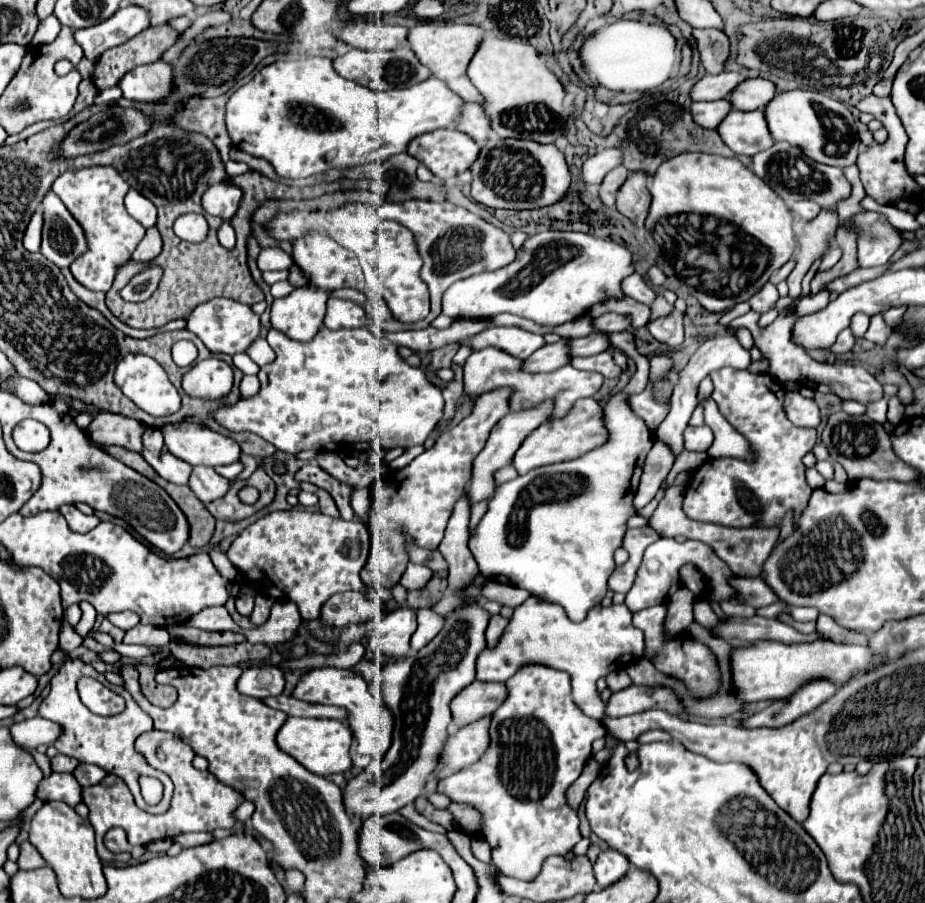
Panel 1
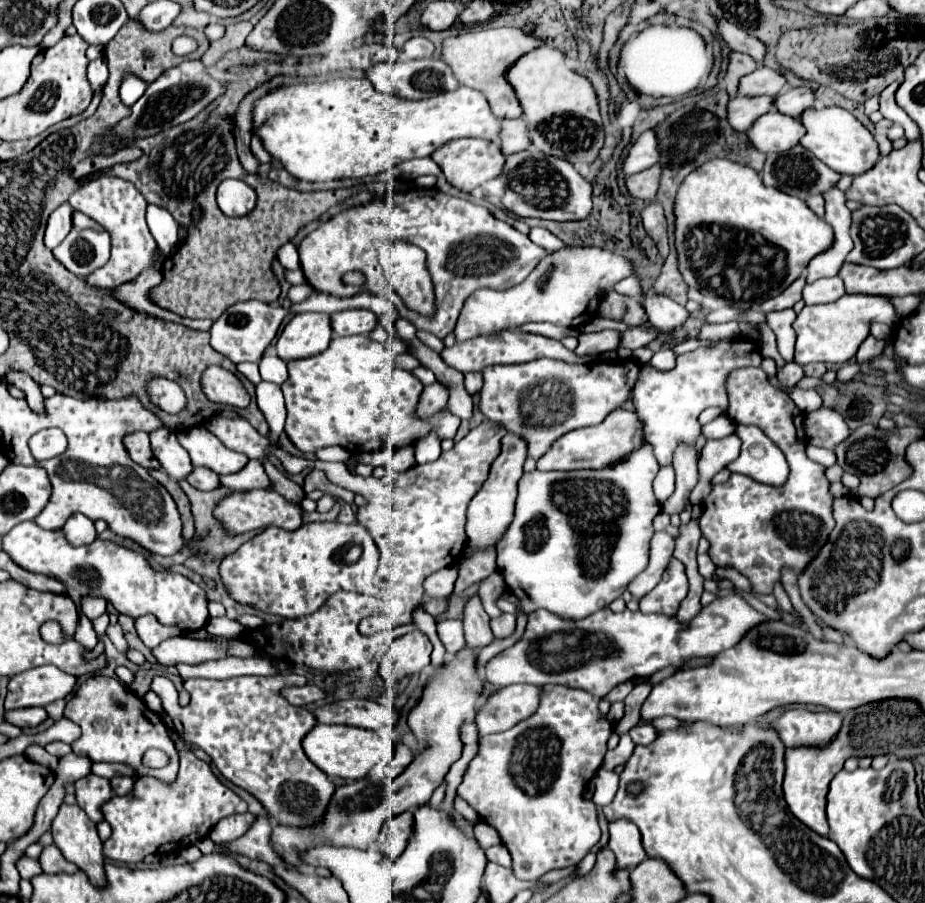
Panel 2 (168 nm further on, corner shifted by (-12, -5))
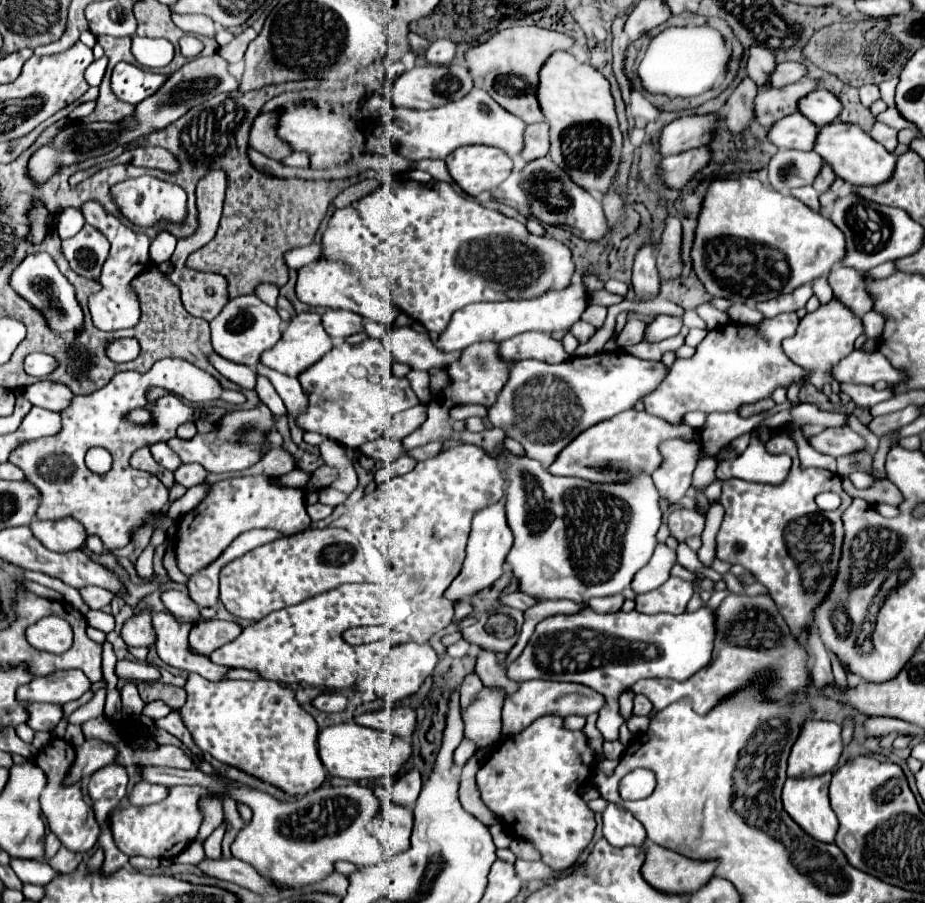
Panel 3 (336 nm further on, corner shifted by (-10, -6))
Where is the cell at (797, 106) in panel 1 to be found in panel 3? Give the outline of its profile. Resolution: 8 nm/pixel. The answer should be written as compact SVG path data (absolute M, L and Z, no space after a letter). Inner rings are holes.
M835 119L833 123L819 129L813 151L819 153L823 157L823 161L827 161L833 167L833 173L837 177L841 177L843 181L847 181L851 185L885 183L891 177L893 167L895 167L895 155L885 151L885 147L881 143L877 143L875 139L871 139L859 125L843 123L839 119Z

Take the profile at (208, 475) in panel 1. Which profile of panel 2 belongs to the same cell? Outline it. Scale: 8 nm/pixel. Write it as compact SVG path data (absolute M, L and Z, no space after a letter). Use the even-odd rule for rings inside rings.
M195 468L187 476L187 482L199 490L215 490L219 486L219 476L209 468Z

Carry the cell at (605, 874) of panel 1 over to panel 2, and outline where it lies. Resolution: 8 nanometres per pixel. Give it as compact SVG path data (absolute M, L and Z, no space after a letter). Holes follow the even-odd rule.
M619 818L619 820L609 822L607 846L615 852L619 868L633 868L647 858L641 844L639 828L629 818Z

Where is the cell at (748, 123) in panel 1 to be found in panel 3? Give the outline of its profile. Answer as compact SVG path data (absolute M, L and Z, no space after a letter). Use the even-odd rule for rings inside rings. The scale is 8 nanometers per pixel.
M801 113L779 119L777 123L773 123L773 127L767 133L767 139L775 147L799 149L799 151L811 151L815 137L817 137L817 127Z

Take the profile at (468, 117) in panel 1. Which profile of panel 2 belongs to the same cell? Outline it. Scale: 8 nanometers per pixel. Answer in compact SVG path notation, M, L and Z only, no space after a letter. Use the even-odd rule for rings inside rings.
M501 120L503 136L501 136L501 150L505 156L527 150L529 136L527 136L527 122L523 120Z

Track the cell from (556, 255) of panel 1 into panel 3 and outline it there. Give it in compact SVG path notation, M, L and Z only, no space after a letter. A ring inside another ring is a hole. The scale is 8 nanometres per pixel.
M571 283L563 291L545 291L539 297L521 299L521 301L507 299L507 301L493 301L493 303L483 303L483 301L481 303L471 303L471 305L463 307L461 311L457 311L461 315L453 315L447 329L439 335L437 347L439 347L440 351L463 351L465 347L469 347L473 343L479 343L479 341L503 341L503 339L509 339L509 337L525 333L525 331L547 331L547 333L569 331L571 325L581 319L581 313L585 311L585 307L587 307L587 291L579 283Z

